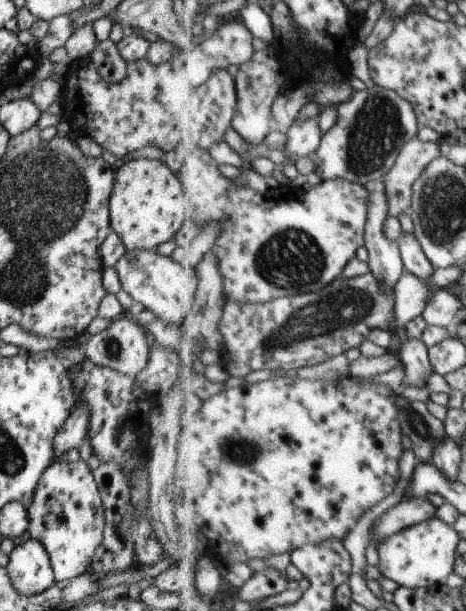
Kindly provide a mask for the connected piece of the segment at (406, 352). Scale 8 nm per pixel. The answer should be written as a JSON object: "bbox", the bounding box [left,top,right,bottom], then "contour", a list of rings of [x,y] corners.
{"bbox":[398,338,436,388],"contour":[[[403,338],[403,342],[398,357],[406,370],[409,386],[427,388],[427,378],[436,373],[431,364],[427,345],[423,344],[422,339],[417,338]]]}

